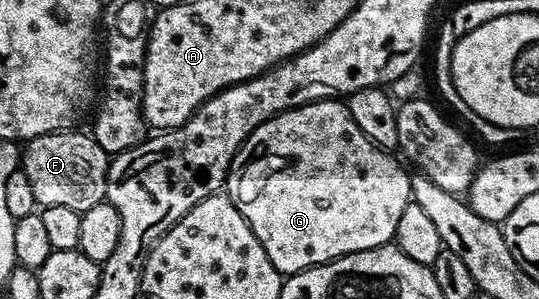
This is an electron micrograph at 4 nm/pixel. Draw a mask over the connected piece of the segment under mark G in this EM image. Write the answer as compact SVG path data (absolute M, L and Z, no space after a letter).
M321 99L303 107L288 109L260 124L242 142L242 148L230 162L230 172L226 174L224 191L236 205L236 209L244 217L244 221L248 221L252 233L256 233L260 245L264 245L264 253L268 253L268 261L272 261L272 265L276 265L276 269L282 272L283 276L289 277L300 271L307 271L310 267L319 267L321 263L331 263L333 259L338 259L342 255L351 255L373 247L385 247L393 240L396 224L400 221L400 213L404 213L404 209L412 202L410 175L408 171L405 171L407 168L401 162L398 164L393 159L394 157L391 152L382 150L372 141L368 141L368 137L364 137L364 133L360 133L360 128L356 125L356 121L352 121L345 102L338 99Z

